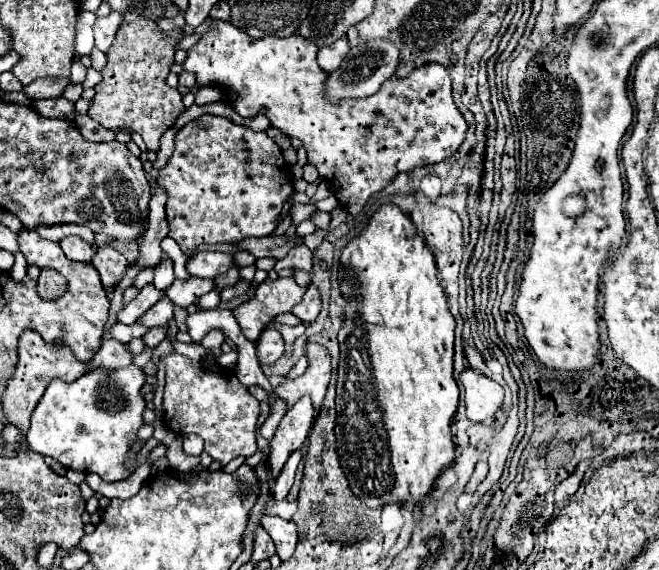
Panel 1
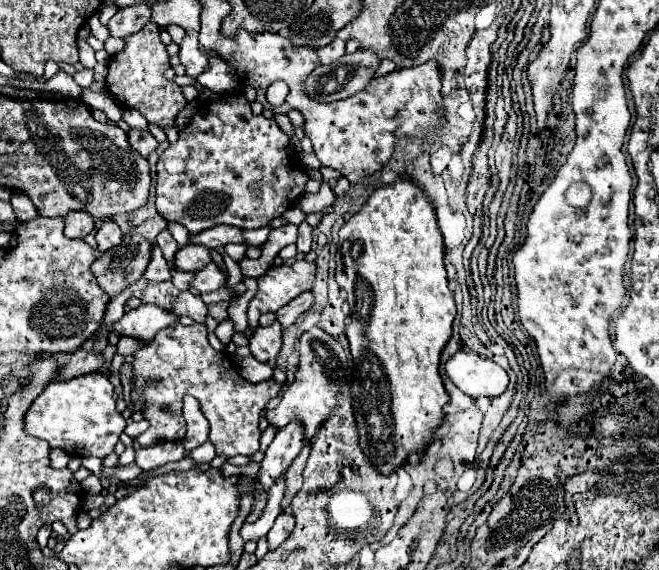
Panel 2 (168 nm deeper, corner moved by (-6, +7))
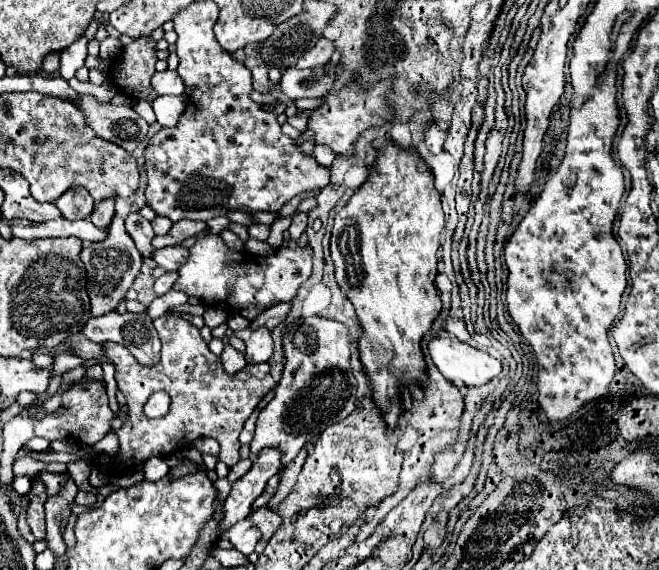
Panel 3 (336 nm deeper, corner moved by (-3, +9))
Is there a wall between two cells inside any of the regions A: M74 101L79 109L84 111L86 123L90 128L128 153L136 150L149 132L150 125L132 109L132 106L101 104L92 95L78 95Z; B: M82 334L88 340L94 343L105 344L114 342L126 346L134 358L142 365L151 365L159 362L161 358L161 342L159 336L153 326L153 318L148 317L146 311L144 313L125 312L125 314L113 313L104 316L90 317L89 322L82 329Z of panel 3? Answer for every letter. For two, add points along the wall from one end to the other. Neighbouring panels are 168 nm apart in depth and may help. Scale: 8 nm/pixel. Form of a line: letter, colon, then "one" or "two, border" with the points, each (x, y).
A: one
B: one

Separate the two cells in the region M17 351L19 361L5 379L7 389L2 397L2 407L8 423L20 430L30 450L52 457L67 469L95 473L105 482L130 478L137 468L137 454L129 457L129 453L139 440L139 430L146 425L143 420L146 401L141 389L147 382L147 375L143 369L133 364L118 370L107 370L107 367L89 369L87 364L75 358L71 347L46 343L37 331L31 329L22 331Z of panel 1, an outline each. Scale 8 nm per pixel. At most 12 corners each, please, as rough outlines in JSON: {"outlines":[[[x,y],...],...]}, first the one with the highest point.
{"outlines":[[[27,329],[5,379],[2,407],[25,437],[53,379],[72,382],[89,368],[64,344]],[[141,367],[53,379],[24,442],[105,482],[130,478]]]}

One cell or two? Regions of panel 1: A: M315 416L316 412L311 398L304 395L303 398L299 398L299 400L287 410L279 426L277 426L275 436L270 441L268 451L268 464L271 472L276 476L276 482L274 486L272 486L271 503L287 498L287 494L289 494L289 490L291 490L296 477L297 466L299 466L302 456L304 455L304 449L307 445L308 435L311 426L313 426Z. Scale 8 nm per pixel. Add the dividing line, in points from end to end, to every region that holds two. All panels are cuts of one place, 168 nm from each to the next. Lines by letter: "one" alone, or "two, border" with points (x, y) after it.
A: two, border (303, 449), (300, 447), (286, 459), (277, 476)

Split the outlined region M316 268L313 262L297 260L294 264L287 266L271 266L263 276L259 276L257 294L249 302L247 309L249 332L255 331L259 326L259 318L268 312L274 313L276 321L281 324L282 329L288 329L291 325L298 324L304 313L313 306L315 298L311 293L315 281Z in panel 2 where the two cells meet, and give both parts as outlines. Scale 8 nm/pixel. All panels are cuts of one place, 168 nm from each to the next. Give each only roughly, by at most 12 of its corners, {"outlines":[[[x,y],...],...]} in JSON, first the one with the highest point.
{"outlines":[[[315,264],[271,266],[247,309],[249,332],[311,291]],[[310,291],[297,296],[274,313],[283,330],[298,324],[313,306]]]}

